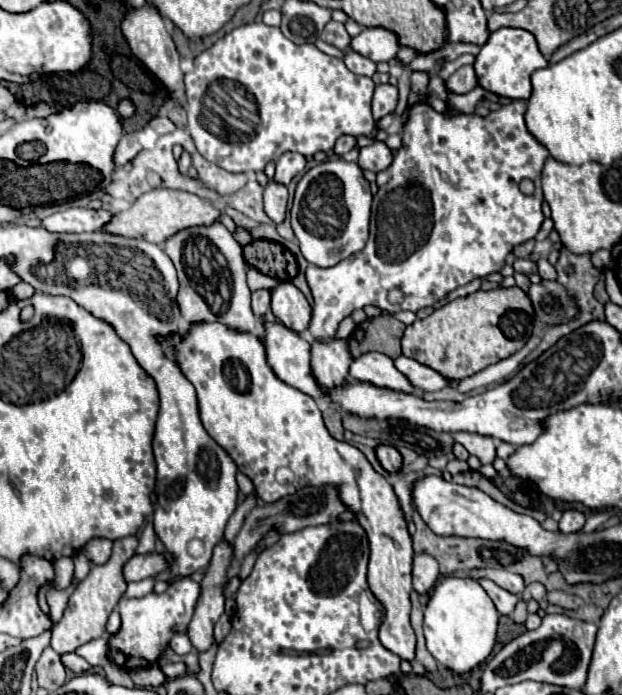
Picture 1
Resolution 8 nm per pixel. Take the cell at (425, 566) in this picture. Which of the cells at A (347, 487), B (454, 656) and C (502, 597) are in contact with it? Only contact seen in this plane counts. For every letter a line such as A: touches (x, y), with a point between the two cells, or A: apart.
A: touches (411, 570)
B: touches (435, 585)
C: apart

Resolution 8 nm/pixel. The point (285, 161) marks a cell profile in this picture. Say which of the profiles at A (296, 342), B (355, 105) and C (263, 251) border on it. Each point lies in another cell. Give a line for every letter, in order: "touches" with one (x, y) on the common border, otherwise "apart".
A: apart
B: touches (293, 152)
C: apart

